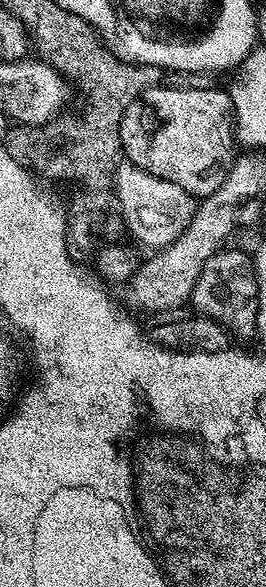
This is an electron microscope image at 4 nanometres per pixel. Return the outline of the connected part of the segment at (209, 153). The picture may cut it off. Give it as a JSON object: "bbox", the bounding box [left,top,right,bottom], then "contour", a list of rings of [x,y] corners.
{"bbox":[120,88,236,199],"contour":[[[151,88],[142,93],[140,101],[132,103],[124,112],[120,124],[122,137],[121,153],[130,165],[139,166],[152,176],[160,176],[160,180],[168,180],[172,184],[180,184],[184,192],[195,199],[207,198],[224,180],[230,171],[230,165],[236,157],[236,123],[234,106],[230,103],[230,95],[225,89],[212,90],[163,90]]]}

